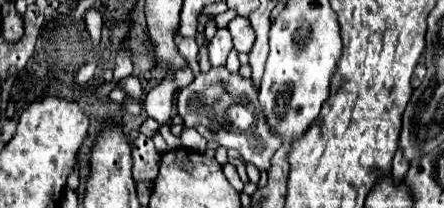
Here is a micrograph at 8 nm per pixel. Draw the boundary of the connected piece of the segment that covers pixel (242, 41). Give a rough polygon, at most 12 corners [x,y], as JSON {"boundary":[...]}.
{"boundary":[[236,16],[228,30],[238,52],[250,52],[254,30],[250,20]]}

